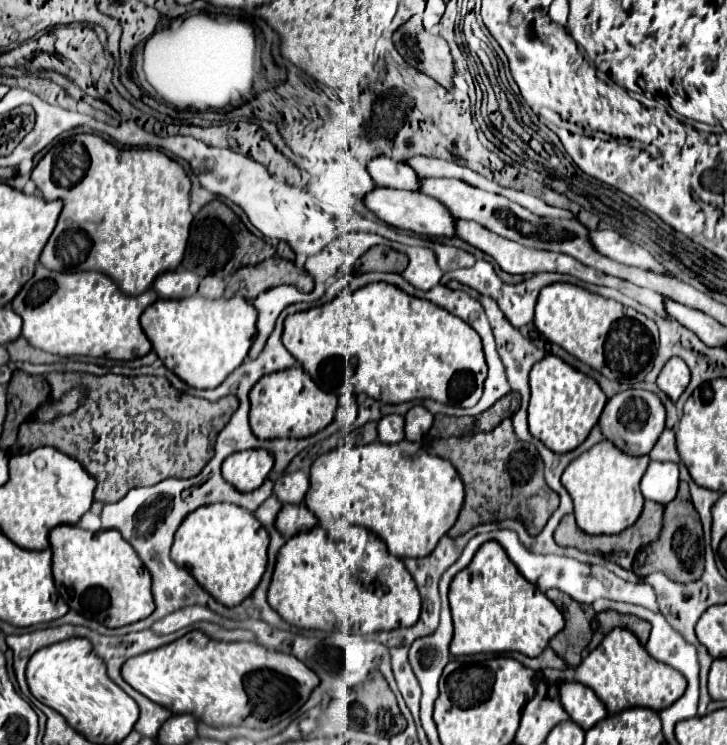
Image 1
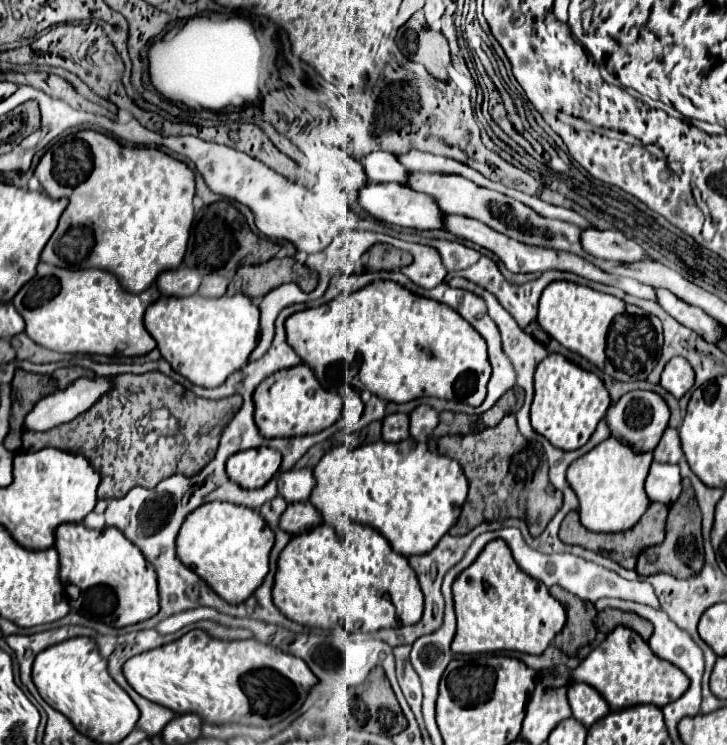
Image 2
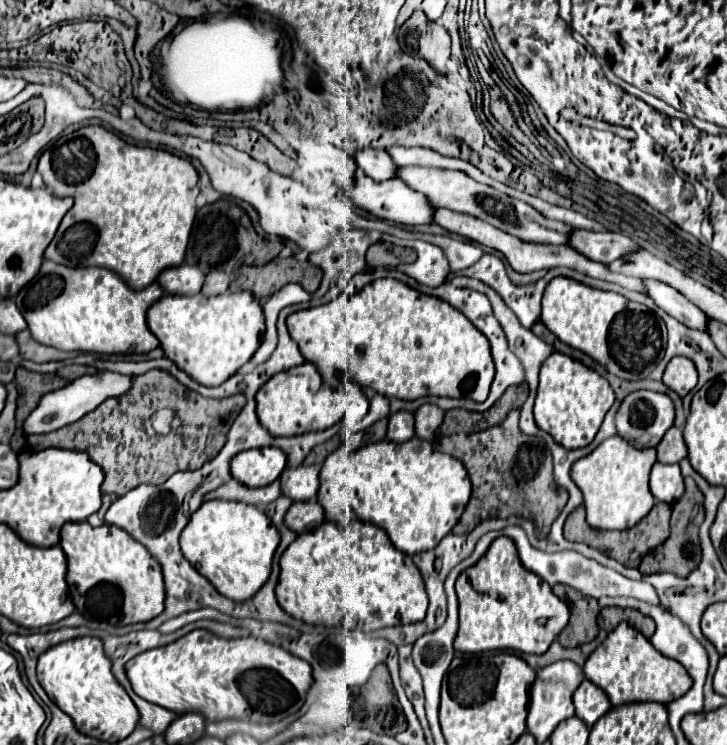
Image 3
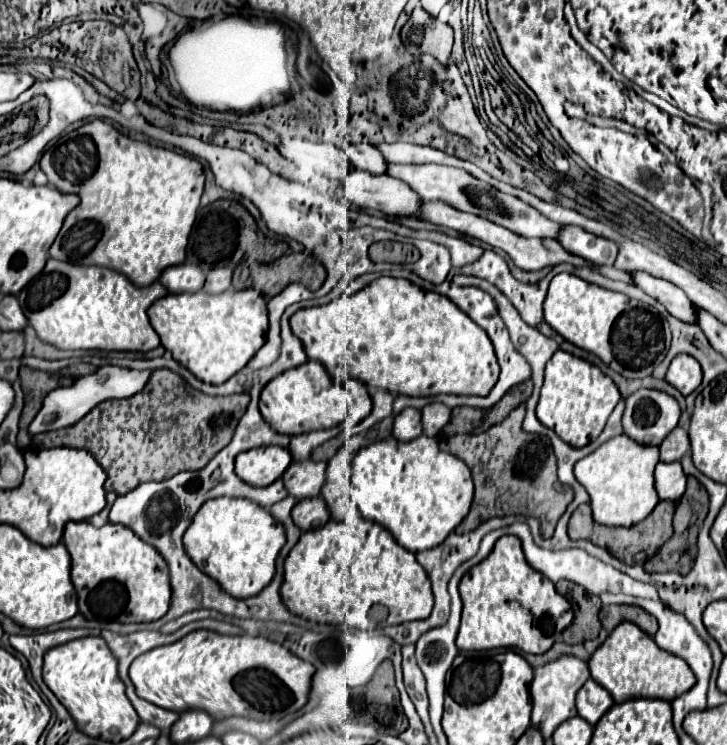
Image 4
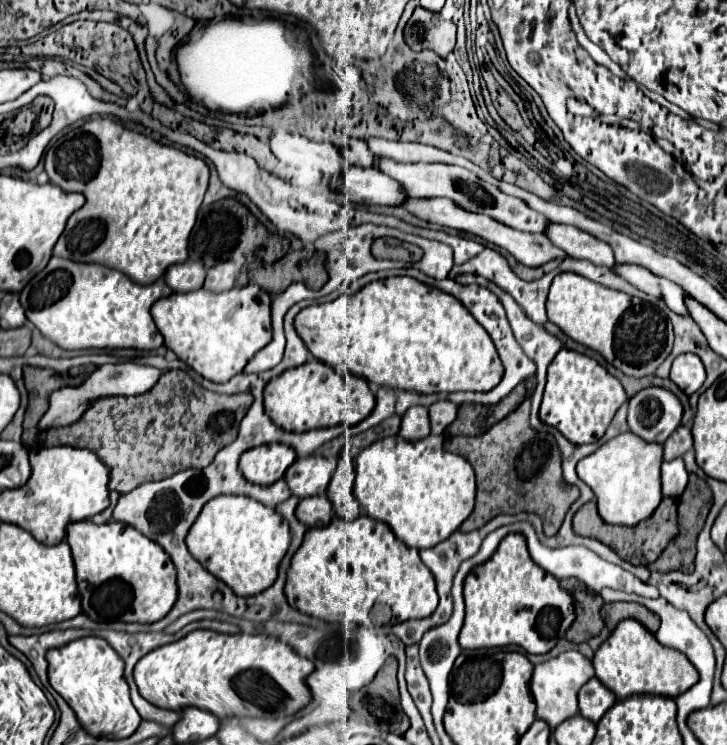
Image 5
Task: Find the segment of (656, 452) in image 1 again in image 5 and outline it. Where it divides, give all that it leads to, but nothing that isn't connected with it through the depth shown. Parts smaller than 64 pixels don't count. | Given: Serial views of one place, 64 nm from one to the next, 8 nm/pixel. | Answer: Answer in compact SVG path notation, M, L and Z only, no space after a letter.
M686 426L676 428L676 432L664 442L664 460L674 460L684 456L692 448L692 432Z

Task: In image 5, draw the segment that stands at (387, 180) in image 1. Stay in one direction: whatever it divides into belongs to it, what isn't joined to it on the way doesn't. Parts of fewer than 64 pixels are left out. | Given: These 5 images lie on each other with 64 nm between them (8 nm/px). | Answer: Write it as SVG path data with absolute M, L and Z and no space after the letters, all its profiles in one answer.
M350 138L348 144L342 146L342 154L346 156L348 164L354 164L354 166L374 166L372 162L376 160L376 156L372 156L372 152L368 150L366 142L356 138Z

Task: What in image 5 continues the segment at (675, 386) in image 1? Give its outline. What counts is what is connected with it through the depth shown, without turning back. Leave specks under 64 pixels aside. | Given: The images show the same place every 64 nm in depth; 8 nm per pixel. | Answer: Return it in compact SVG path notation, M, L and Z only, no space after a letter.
M680 354L670 370L670 380L676 382L688 396L694 394L706 380L706 370L696 354Z

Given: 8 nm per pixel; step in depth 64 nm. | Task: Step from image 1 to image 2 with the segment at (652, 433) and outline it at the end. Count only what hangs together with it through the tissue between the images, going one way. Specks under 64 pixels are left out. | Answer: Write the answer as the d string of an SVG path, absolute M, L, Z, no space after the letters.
M634 390L624 394L616 404L612 404L608 408L606 418L612 430L612 436L616 436L620 442L628 444L634 452L652 452L668 426L670 408L660 394L648 392L648 390Z

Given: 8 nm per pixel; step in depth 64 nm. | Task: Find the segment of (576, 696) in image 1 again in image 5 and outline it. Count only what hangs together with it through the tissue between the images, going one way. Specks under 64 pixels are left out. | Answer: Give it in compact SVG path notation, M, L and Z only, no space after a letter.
M588 680L578 692L578 706L580 714L592 722L598 722L608 708L616 702L616 696L598 680Z

